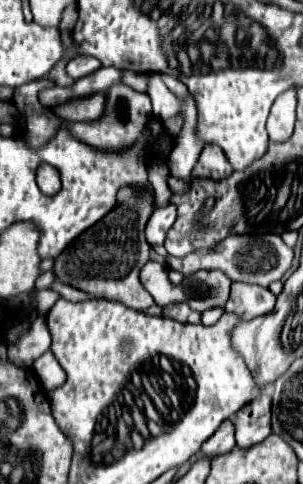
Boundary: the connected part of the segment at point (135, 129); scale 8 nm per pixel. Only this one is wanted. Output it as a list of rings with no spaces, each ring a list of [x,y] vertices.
[[[113,84],[107,92],[107,98],[105,98],[103,116],[97,120],[91,120],[91,122],[75,122],[71,132],[79,140],[87,142],[93,148],[119,152],[119,150],[135,144],[141,138],[141,130],[145,128],[149,118],[151,118],[151,100],[147,94],[135,92],[133,88],[129,88],[125,84]]]

